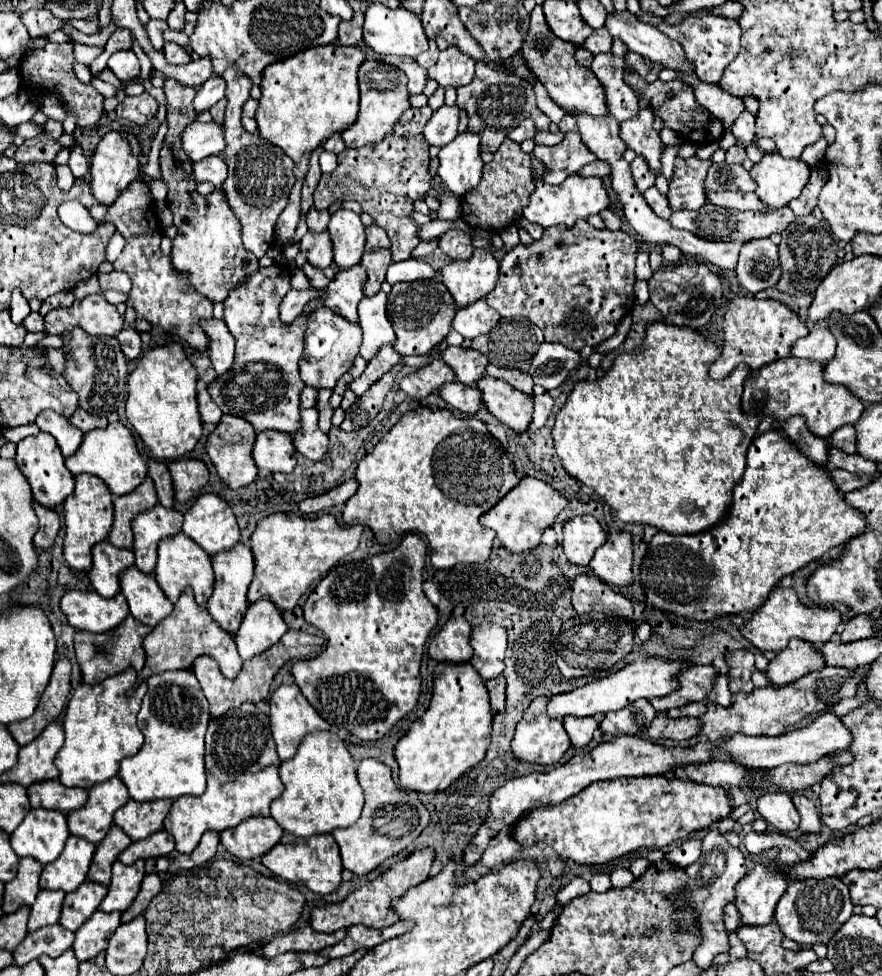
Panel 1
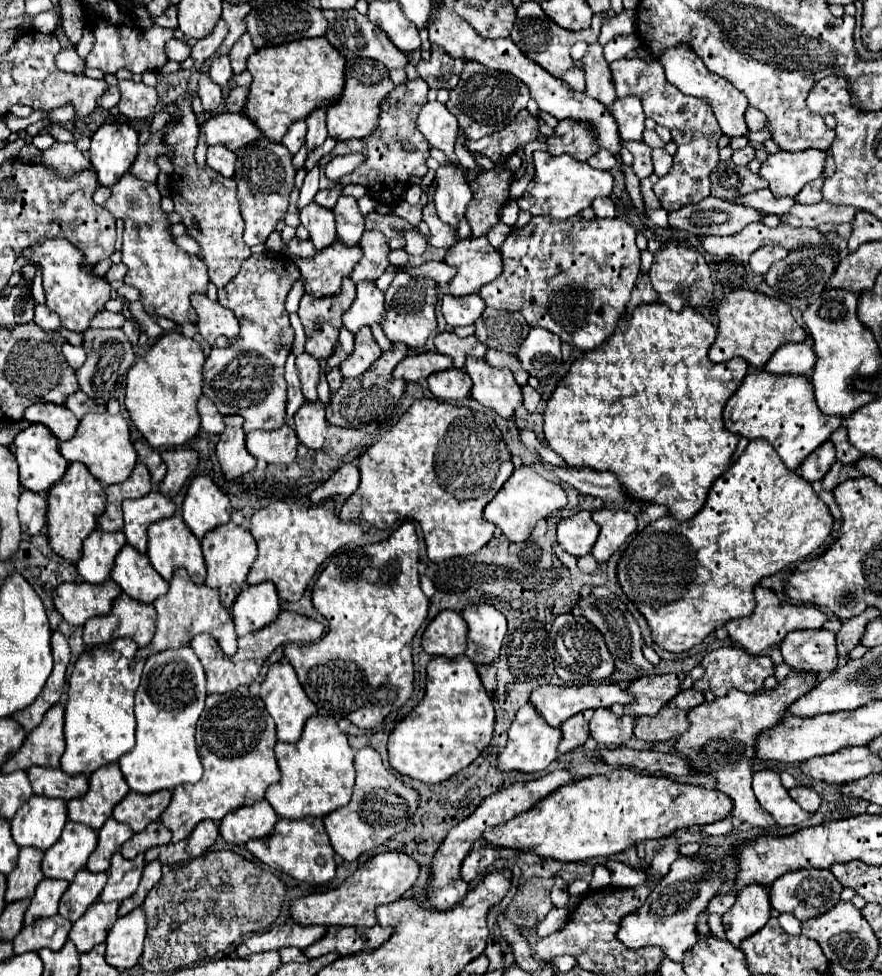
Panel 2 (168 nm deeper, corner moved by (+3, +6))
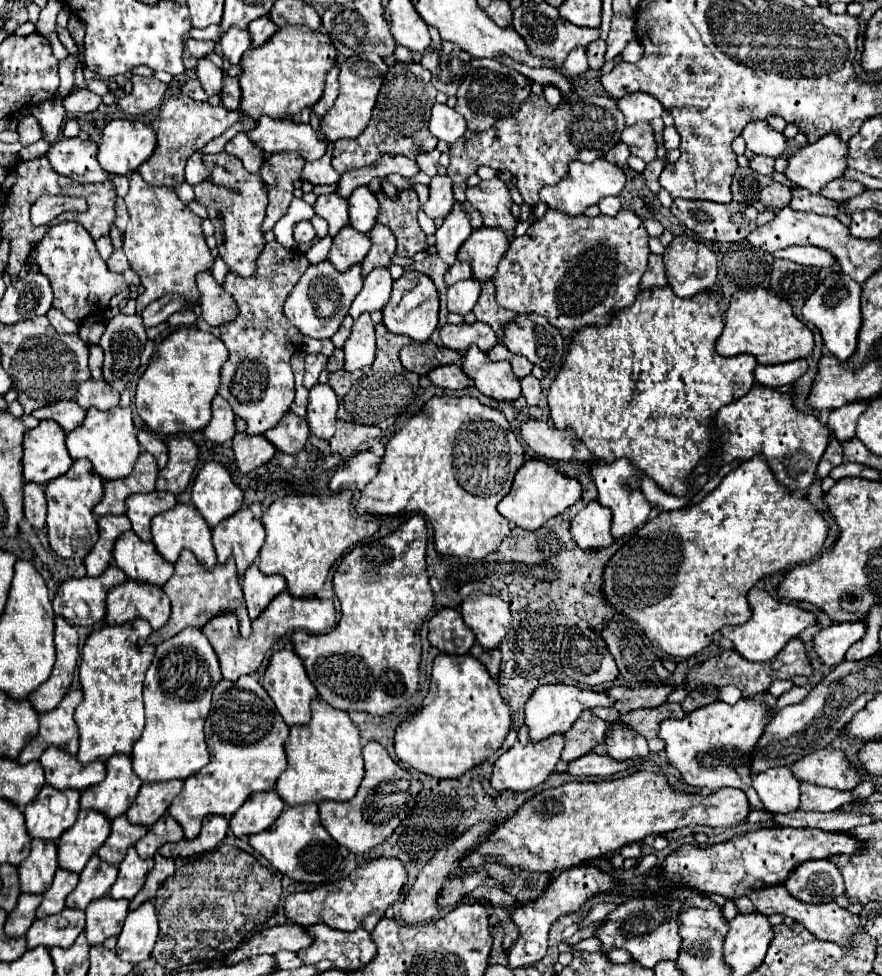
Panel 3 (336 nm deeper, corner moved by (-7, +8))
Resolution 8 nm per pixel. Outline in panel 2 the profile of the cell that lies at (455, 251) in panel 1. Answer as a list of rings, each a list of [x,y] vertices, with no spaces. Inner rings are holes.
[[[426,203],[422,215],[424,215],[426,225],[430,227],[430,243],[432,243],[434,247],[444,247],[444,249],[448,249],[452,243],[456,243],[456,231],[450,231],[450,227],[446,227],[446,225],[438,219],[438,215],[436,215],[436,211],[434,211],[434,203]]]

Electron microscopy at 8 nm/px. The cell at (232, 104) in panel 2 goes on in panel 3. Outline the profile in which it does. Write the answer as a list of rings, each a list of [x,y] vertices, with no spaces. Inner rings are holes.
[[[224,77],[224,89],[222,89],[222,105],[226,109],[240,109],[240,83],[234,77]]]

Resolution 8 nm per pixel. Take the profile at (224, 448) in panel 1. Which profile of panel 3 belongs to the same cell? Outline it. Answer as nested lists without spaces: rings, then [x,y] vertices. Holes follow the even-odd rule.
[[[236,417],[236,435],[234,435],[234,455],[236,465],[242,473],[250,473],[252,469],[268,463],[276,453],[274,445],[262,435],[248,435],[246,423]]]

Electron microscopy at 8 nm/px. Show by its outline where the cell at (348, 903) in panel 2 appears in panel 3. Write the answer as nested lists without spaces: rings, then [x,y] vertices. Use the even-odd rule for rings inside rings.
[[[380,857],[362,867],[356,867],[342,881],[318,887],[314,891],[288,895],[286,903],[284,903],[284,915],[290,921],[304,925],[304,927],[324,921],[326,925],[330,925],[332,929],[338,929],[338,931],[356,931],[356,929],[372,931],[376,927],[376,923],[384,917],[384,911],[394,901],[398,901],[406,881],[408,881],[408,873],[400,859]]]

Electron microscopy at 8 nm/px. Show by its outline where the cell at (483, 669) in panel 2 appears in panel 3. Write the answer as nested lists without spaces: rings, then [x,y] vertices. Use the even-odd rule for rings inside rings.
[[[474,645],[474,647],[470,649],[470,655],[474,655],[476,659],[480,659],[480,661],[486,665],[488,673],[490,673],[494,679],[498,679],[498,673],[500,673],[500,649],[486,651],[486,649],[480,649],[480,645]]]

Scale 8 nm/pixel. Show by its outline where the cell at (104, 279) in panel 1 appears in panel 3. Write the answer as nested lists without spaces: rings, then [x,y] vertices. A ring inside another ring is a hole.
[[[114,251],[106,263],[108,263],[108,269],[116,271],[116,273],[124,273],[130,267],[128,259],[126,259],[126,255],[122,251]]]

